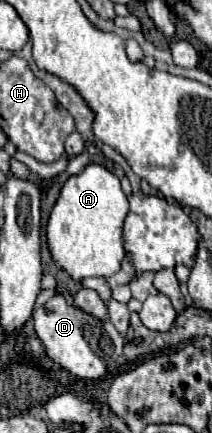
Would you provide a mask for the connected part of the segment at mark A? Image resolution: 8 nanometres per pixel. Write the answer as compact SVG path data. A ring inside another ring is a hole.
M87 165L79 175L71 175L61 187L59 199L47 221L47 247L53 263L73 281L85 277L111 277L125 259L123 221L129 203L119 179L101 165Z

